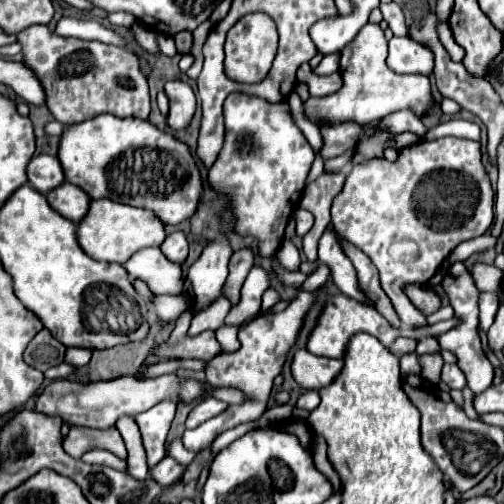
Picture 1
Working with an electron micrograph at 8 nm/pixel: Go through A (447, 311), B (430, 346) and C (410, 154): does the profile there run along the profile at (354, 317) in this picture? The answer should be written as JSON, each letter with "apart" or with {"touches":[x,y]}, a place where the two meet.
{"A":{"touches":[441,320]},"B":{"touches":[427,336]},"C":{"touches":[414,327]}}

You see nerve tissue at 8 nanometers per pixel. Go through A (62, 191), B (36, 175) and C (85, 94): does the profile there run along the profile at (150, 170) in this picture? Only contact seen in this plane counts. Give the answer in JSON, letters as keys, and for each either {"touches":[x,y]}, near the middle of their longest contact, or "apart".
{"A":{"touches":[79,188]},"B":{"touches":[61,167]},"C":{"touches":[109,114]}}

